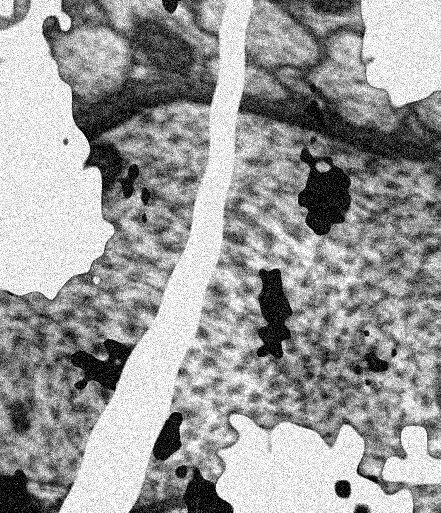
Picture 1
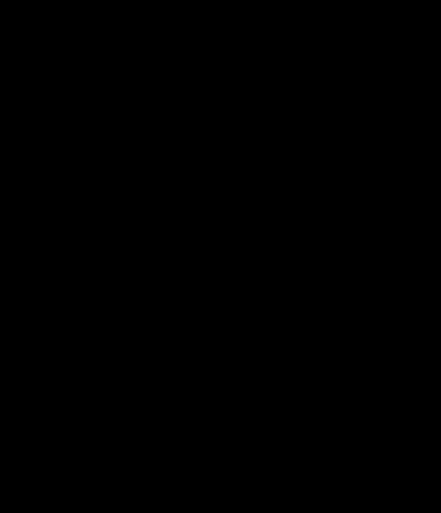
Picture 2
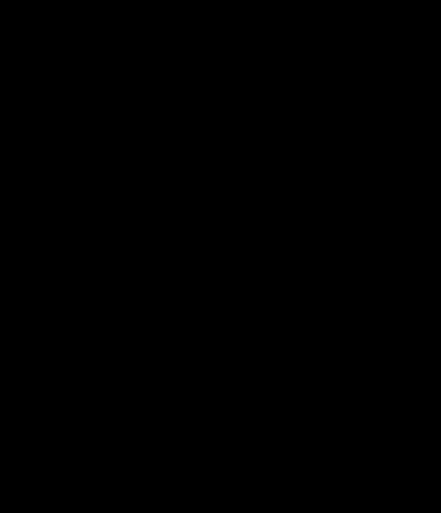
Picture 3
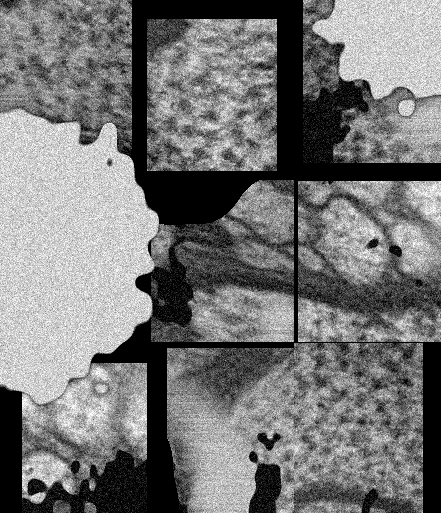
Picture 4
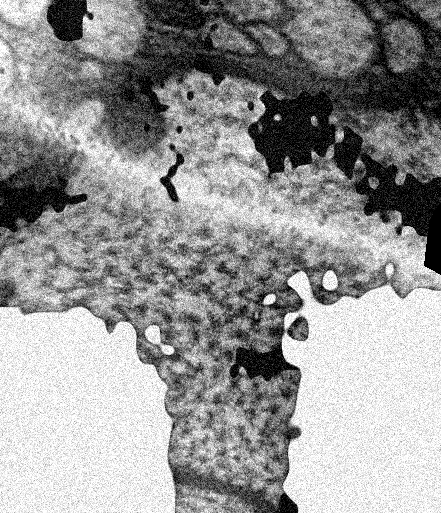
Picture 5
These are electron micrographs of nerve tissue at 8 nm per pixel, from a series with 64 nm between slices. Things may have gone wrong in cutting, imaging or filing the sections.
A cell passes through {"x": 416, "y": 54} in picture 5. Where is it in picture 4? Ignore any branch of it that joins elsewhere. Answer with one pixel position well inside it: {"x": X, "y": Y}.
{"x": 414, "y": 253}

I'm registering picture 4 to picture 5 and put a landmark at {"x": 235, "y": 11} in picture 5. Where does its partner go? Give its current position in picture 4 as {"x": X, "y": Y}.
{"x": 266, "y": 234}

